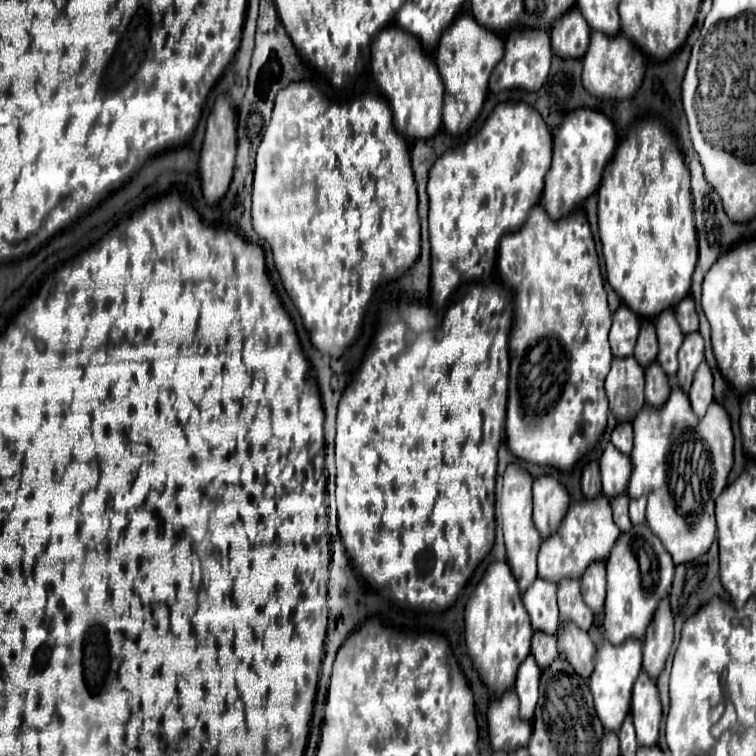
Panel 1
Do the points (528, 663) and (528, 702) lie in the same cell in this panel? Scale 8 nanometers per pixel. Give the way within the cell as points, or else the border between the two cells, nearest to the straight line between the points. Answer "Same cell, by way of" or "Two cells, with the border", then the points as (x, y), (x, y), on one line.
Same cell, by way of (531, 698)

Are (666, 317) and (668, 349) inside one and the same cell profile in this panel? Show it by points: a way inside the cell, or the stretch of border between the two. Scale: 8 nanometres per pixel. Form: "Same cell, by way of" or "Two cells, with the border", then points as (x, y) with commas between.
Same cell, by way of (673, 348)

